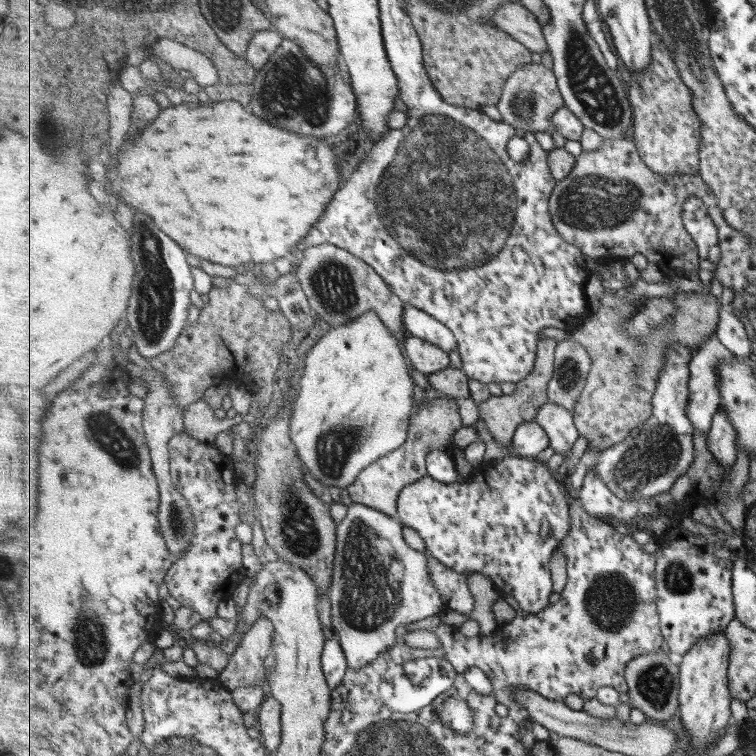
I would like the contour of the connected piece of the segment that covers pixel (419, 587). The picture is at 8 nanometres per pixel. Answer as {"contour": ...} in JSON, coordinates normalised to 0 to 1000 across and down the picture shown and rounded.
{"contour":[[[467,664],[458,684],[448,692],[447,734],[443,739],[438,774],[438,823],[452,857],[458,862],[462,886],[480,884],[501,866],[517,861],[528,849],[528,833],[540,825],[577,815],[590,806],[586,788],[569,757],[570,738],[563,730],[544,725],[533,712],[533,693],[501,673]]]}

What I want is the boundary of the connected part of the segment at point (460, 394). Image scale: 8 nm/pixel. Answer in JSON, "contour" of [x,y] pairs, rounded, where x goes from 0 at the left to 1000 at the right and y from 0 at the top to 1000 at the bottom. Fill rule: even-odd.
{"contour":[[[591,487],[566,497],[571,512],[597,529],[610,530],[622,524],[623,500],[608,487]]]}

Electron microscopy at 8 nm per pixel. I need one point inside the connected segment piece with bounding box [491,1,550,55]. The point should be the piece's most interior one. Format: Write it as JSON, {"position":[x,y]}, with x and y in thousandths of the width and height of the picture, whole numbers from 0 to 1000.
{"position":[681,24]}

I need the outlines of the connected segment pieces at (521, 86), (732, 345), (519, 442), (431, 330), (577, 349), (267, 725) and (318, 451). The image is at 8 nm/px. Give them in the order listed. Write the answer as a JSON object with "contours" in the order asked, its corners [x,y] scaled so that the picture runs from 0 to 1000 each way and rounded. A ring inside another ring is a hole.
{"contours":[[[[700,83],[687,89],[668,110],[664,132],[656,139],[664,160],[679,165],[687,176],[697,179],[709,175],[728,175],[733,167],[731,153],[747,139],[745,123],[738,116],[738,106],[730,91],[718,85]]],[[[956,406],[954,419],[951,419],[951,434],[947,439],[951,450],[974,471],[984,474],[996,466],[991,439],[983,423],[966,407]]],[[[709,556],[694,558],[684,566],[673,597],[677,603],[710,603],[728,589],[726,574]]],[[[537,403],[534,429],[545,443],[581,456],[581,460],[586,460],[589,466],[606,463],[607,454],[604,454],[602,440],[597,439],[597,435],[586,426],[556,407]]],[[[750,447],[735,460],[734,481],[735,492],[725,511],[726,524],[737,534],[759,544],[780,495],[782,471],[771,455]]],[[[353,922],[345,933],[341,955],[348,981],[364,996],[373,981],[373,935],[366,923]]],[[[496,410],[485,411],[483,415],[467,422],[467,425],[438,434],[430,440],[411,460],[409,467],[403,470],[403,484],[396,503],[396,516],[393,526],[390,526],[389,545],[385,550],[385,581],[390,583],[396,597],[396,604],[401,610],[401,615],[410,624],[414,632],[419,632],[427,642],[452,647],[466,642],[475,627],[491,616],[505,603],[515,602],[521,595],[532,591],[538,585],[538,577],[542,570],[542,556],[549,548],[549,528],[552,526],[552,511],[541,495],[541,481],[533,471],[533,463],[528,458],[528,450],[522,447],[522,440],[507,426],[505,419]]]]}

